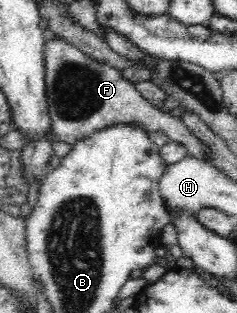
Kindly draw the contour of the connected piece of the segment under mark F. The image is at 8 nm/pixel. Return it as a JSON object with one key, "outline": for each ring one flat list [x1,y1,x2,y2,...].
{"outline":[[62,38,45,40,43,57,47,108,49,109,51,129,54,132,56,141,64,141,64,143,73,145,73,143,92,135,99,129,110,127,117,123,128,123,140,126,142,130,146,130,147,132,161,131,168,135,170,140,184,145,188,155,205,162,208,159,204,142,190,132,184,123,182,123,180,117,164,113,148,102,136,89,135,81,130,78,130,75,114,67,110,67,106,63,96,61,96,59,82,53,80,49]]}

